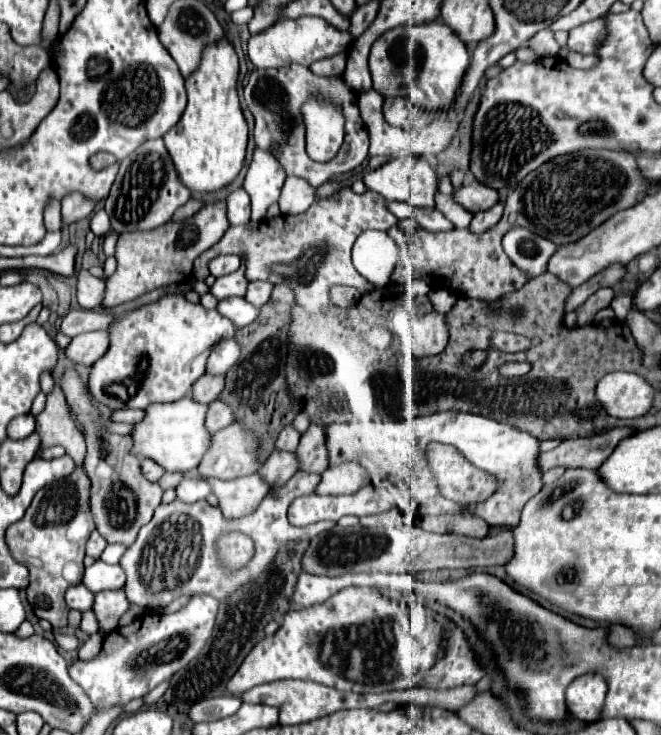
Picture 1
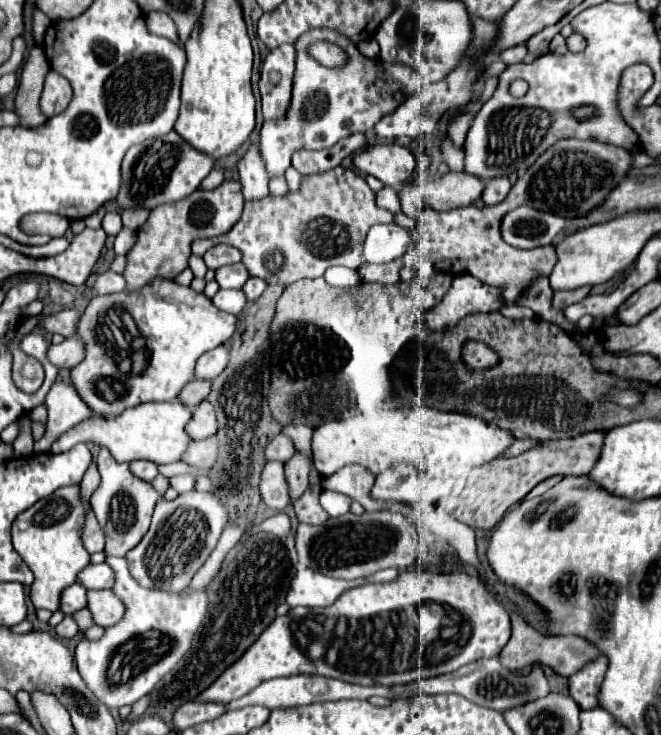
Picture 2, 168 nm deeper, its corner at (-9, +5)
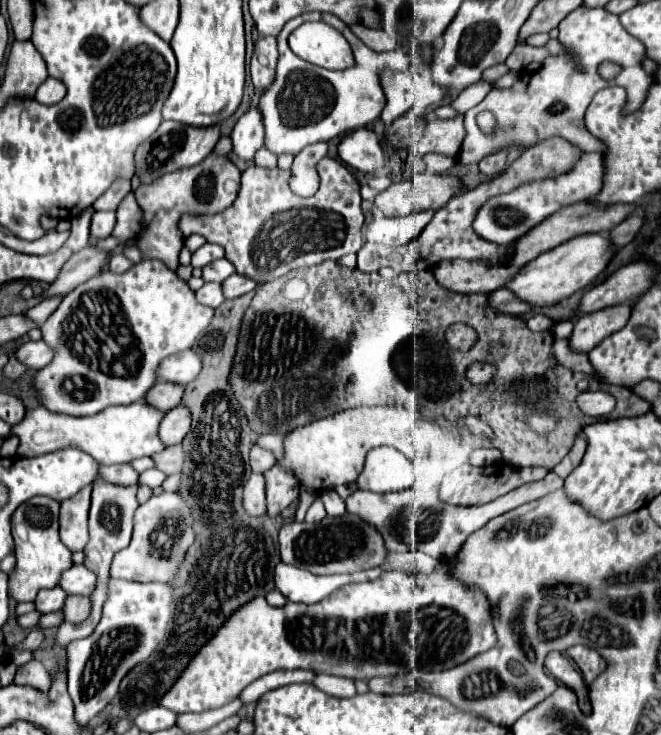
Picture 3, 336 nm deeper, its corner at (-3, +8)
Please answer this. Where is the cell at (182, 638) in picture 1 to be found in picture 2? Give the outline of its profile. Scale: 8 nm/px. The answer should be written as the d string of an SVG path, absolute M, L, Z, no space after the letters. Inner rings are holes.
M106 557L106 563L116 571L114 593L124 601L126 615L116 625L108 627L98 641L80 641L76 647L76 667L90 687L90 691L110 709L136 703L142 695L150 693L158 681L190 651L190 643L198 627L208 615L208 595L204 591L192 595L176 595L158 589L142 589L130 575L124 557ZM112 659L130 659L130 683L112 683L108 669Z

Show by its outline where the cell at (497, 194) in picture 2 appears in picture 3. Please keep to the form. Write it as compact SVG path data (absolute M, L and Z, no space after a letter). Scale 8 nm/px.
M500 148L500 150L496 150L494 154L490 154L490 156L486 156L478 166L480 166L480 170L482 170L482 174L486 174L486 176L496 176L496 174L500 174L502 170L504 170L504 166L506 166L506 152L508 152L508 148Z

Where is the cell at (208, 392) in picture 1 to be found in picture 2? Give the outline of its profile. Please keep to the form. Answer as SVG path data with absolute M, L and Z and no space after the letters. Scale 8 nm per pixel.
M194 379L194 381L190 381L190 383L182 389L182 393L180 393L180 401L182 401L184 405L192 407L192 409L198 407L198 403L204 401L206 395L208 395L208 391L210 391L210 383L212 383L212 381L208 381L208 379Z

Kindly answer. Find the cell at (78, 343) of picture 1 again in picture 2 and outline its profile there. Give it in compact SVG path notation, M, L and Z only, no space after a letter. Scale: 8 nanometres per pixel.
M74 335L74 337L68 337L64 339L60 345L52 345L50 351L48 351L48 359L58 365L58 367L66 367L66 369L72 369L76 367L86 355L86 349L84 349L84 343Z

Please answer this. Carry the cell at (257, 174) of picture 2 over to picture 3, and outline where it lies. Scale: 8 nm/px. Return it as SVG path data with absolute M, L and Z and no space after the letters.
M260 108L246 110L232 130L234 152L242 160L252 160L254 152L264 144L264 122L260 116Z

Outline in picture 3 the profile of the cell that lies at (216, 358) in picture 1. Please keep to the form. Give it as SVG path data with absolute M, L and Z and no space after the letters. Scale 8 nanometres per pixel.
M184 350L160 362L160 368L156 370L156 382L188 384L198 376L200 368L202 368L200 358L192 350Z

